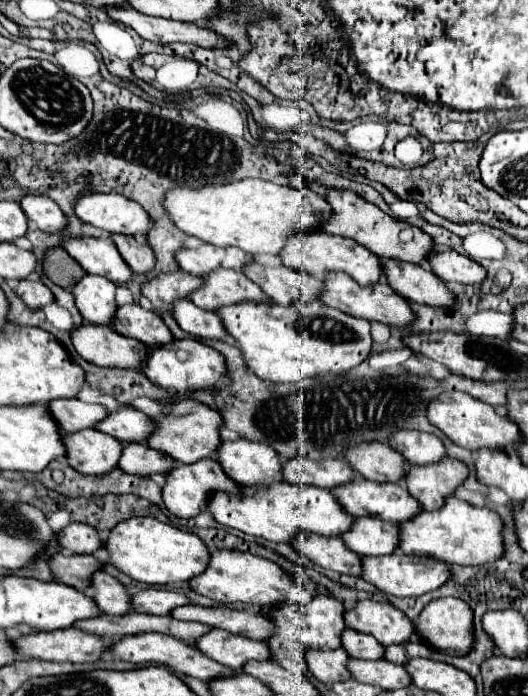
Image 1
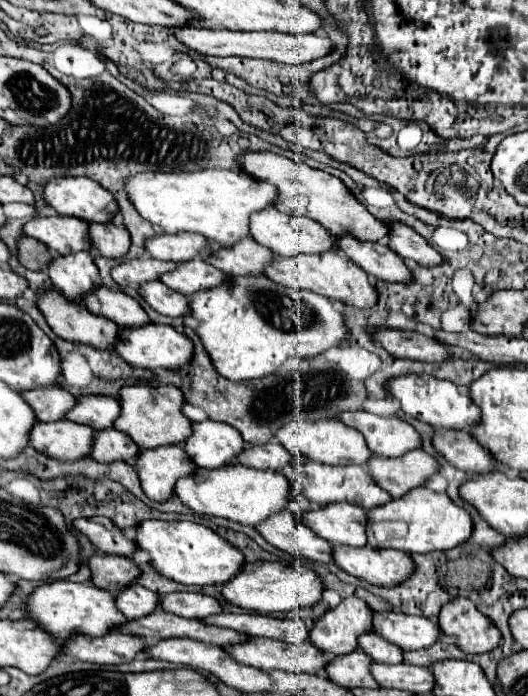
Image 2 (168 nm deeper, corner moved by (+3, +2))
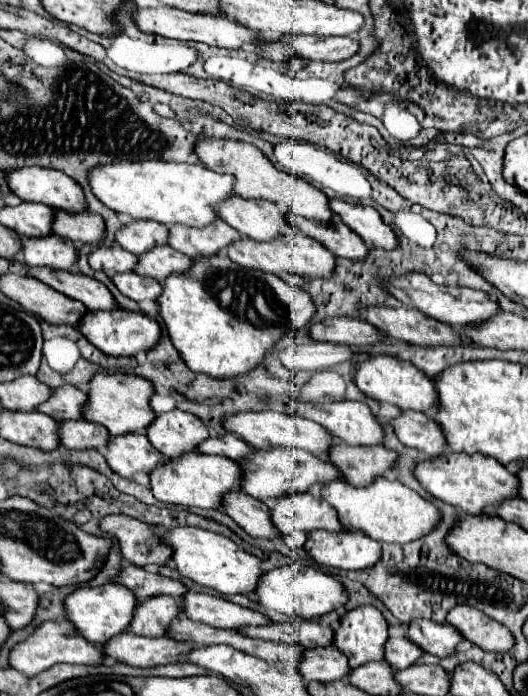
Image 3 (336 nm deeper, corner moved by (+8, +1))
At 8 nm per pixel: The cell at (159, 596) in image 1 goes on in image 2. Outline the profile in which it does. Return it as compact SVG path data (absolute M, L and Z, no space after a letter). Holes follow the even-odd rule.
M168 593L160 599L160 609L188 619L204 619L224 611L222 605L206 593Z

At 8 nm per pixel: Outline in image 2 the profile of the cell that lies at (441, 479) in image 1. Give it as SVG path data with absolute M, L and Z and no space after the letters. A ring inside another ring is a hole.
M416 449L400 457L374 455L368 459L366 469L378 487L388 491L392 497L402 497L406 491L422 485L424 479L436 473L438 463L422 449Z

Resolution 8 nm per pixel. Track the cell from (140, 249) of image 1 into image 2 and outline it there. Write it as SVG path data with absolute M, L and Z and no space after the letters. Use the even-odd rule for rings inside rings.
M92 223L90 225L90 243L104 257L124 257L130 249L130 233L126 227L114 223Z

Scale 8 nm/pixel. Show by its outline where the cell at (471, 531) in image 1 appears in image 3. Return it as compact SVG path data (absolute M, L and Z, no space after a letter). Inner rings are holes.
M377 478L377 482L365 488L355 488L345 482L333 482L321 488L321 496L329 504L333 504L333 508L337 508L339 520L345 530L363 532L381 544L407 544L419 540L431 534L441 522L441 512L435 504L421 498L415 490L403 486L397 480Z

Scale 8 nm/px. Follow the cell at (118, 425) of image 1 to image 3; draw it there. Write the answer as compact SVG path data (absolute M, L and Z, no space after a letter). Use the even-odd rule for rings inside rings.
M75 386L53 388L53 396L41 404L41 412L55 420L83 420L87 406L87 392Z

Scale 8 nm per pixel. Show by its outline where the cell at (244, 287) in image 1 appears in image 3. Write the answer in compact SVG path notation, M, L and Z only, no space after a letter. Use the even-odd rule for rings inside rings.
M165 246L165 248L153 248L153 252L139 256L135 272L139 276L165 282L165 278L171 274L179 274L179 272L187 274L191 266L193 266L193 260L189 260L189 256L173 250L171 246Z

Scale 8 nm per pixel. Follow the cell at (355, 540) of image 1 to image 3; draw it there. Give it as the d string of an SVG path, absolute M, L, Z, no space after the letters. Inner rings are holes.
M311 492L275 500L271 506L271 516L275 528L285 536L293 532L309 534L313 530L325 530L333 534L343 532L337 510L327 500L317 498Z

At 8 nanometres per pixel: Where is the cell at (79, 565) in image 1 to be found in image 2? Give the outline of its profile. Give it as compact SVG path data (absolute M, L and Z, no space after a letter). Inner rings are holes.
M94 555L90 559L90 569L92 583L112 593L124 591L124 587L136 583L136 579L142 573L132 559L120 555Z

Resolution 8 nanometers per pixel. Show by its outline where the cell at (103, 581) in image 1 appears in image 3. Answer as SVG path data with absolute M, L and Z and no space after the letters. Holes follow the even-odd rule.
M157 594L137 604L129 630L141 636L163 636L165 628L169 626L169 620L177 618L179 614L181 608L177 598Z

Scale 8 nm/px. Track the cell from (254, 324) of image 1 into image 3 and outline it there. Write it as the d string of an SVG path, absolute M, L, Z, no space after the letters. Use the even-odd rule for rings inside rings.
M229 258L195 260L187 274L169 276L163 282L163 294L157 304L161 308L159 314L167 326L167 332L185 364L193 372L207 374L217 380L237 378L257 368L273 352L275 344L287 336L289 328L297 332L299 328L307 326L317 312L311 296L305 290L291 286L279 276L241 268Z

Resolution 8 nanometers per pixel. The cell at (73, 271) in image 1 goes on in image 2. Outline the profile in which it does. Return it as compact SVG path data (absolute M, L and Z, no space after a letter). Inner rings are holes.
M22 235L18 239L18 261L32 271L42 271L52 261L52 253L38 239Z

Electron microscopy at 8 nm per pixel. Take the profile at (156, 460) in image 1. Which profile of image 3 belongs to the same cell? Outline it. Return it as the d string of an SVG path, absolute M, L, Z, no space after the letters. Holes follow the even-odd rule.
M67 420L61 422L61 440L69 450L103 450L111 434L107 428L101 428L89 420Z

